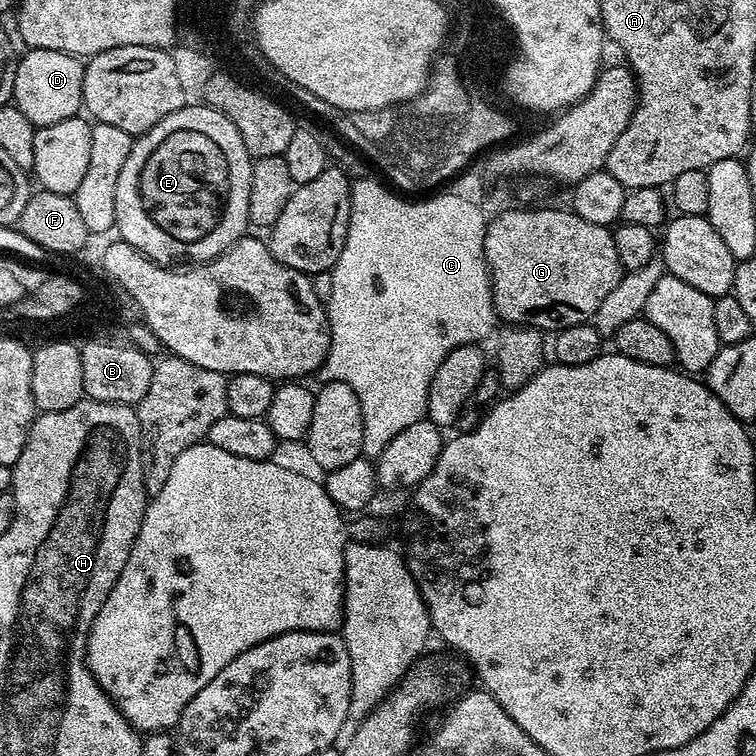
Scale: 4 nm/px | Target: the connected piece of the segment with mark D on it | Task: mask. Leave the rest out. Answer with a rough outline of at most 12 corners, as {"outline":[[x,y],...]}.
{"outline":[[29,48],[12,100],[37,128],[77,115],[85,61]]}

